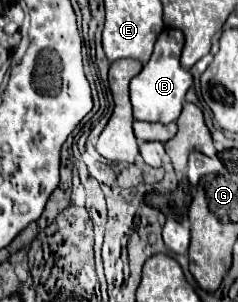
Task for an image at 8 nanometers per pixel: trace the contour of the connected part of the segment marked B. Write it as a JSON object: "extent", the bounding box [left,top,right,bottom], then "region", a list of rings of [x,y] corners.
{"extent":[131,27,193,123],"region":[[[167,27],[155,43],[155,51],[151,55],[151,59],[147,61],[147,65],[143,65],[141,73],[137,77],[133,77],[131,81],[131,105],[133,105],[133,117],[137,121],[155,121],[155,123],[171,123],[177,121],[183,101],[185,101],[185,93],[193,83],[193,75],[181,67],[179,63],[179,55],[183,49],[185,37],[179,29],[171,29]]]}

